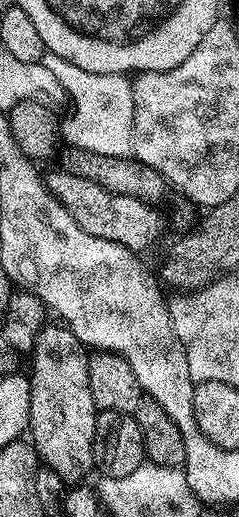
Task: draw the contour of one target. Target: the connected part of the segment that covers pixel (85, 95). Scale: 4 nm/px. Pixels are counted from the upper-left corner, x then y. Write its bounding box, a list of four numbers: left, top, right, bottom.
[41,52,134,157]

